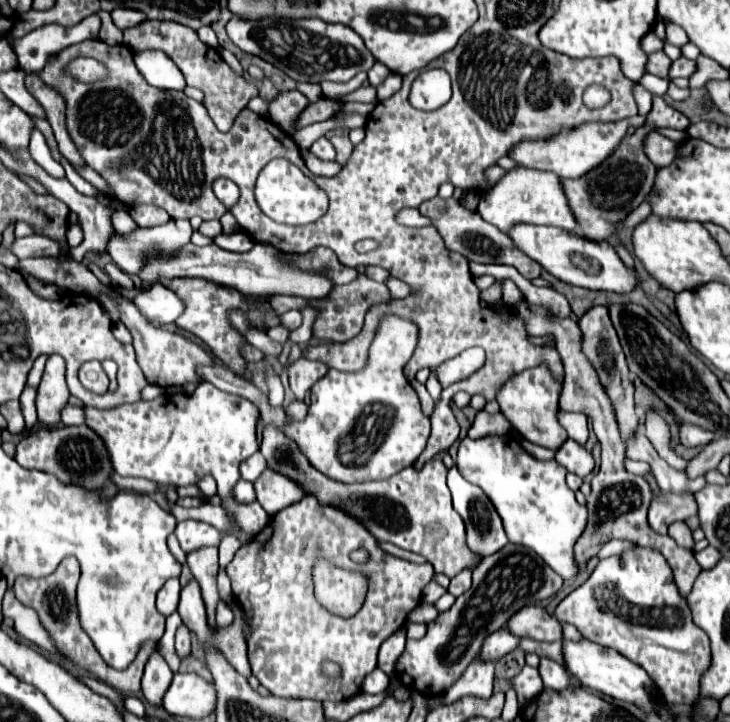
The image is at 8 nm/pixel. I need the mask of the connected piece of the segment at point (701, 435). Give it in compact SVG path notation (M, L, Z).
M688 422L680 424L680 442L684 446L704 446L710 440L712 440L712 432L698 428L694 424L688 424Z

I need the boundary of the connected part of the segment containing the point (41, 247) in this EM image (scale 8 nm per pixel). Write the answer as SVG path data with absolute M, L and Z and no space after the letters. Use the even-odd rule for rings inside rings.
M32 234L32 236L24 236L24 238L16 238L10 246L12 254L16 254L20 260L22 258L36 258L36 256L56 256L60 254L60 246L40 234Z

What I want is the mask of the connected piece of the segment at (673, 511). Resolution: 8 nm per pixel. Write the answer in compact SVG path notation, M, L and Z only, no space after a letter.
M664 494L652 500L648 522L658 534L666 534L668 524L674 521L685 521L697 514L697 504L694 494Z

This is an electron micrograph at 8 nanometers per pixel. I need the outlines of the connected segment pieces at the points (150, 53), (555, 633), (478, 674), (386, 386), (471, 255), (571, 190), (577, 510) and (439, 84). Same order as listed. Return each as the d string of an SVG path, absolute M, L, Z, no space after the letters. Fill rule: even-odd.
M144 50L134 54L134 62L148 84L160 90L184 90L186 80L178 66L162 50Z
M526 606L520 608L512 620L506 622L506 628L516 638L532 638L542 642L556 642L562 640L560 622L550 616L542 606Z
M474 660L468 666L468 670L444 694L444 704L452 704L464 696L490 698L492 696L492 680L494 680L494 664Z
M384 314L370 344L366 366L356 372L330 370L320 378L312 386L312 404L304 420L290 420L282 406L270 406L262 390L226 370L220 362L198 366L196 374L200 374L202 382L216 382L216 388L256 404L264 426L276 426L292 438L308 462L324 476L344 484L386 480L412 466L430 436L430 418L422 414L414 388L402 376L402 368L414 354L416 342L418 326L410 318Z
M436 196L436 198L420 204L420 212L432 220L432 226L438 230L438 234L442 236L444 246L448 250L460 252L462 256L466 256L472 262L482 262L482 264L492 264L492 262L494 264L510 264L510 266L514 266L528 280L534 280L534 278L540 276L542 268L534 260L530 260L528 256L524 256L518 248L514 248L514 244L508 238L508 234L504 234L496 226L484 222L478 212L464 208L454 198L442 200L440 196Z
M654 96L654 106L646 118L646 124L638 128L632 136L624 136L624 142L602 162L596 166L596 170L590 170L584 174L584 178L566 180L562 178L562 186L568 194L568 206L572 206L572 214L576 214L576 222L580 222L580 232L584 238L602 242L610 238L616 224L626 218L628 212L636 208L636 204L644 202L644 196L652 190L656 166L646 158L640 142L652 128L674 128L674 130L686 130L690 120L668 106L660 96Z
M484 436L478 440L464 438L458 448L456 466L468 482L480 486L490 498L512 544L534 550L564 580L578 574L574 544L584 532L588 512L576 502L574 492L566 486L568 470L564 470L554 458L536 460L510 436Z
M434 68L422 72L410 90L410 104L418 110L436 110L444 106L452 96L450 76L446 70Z

